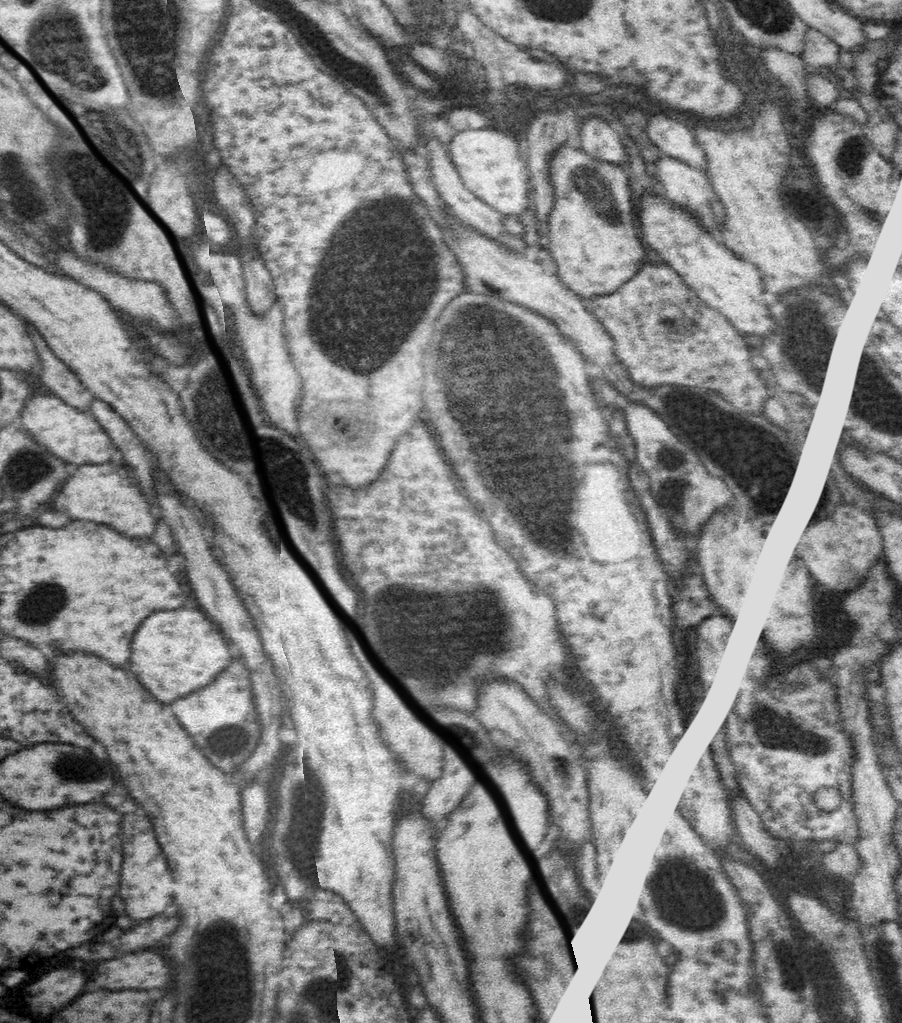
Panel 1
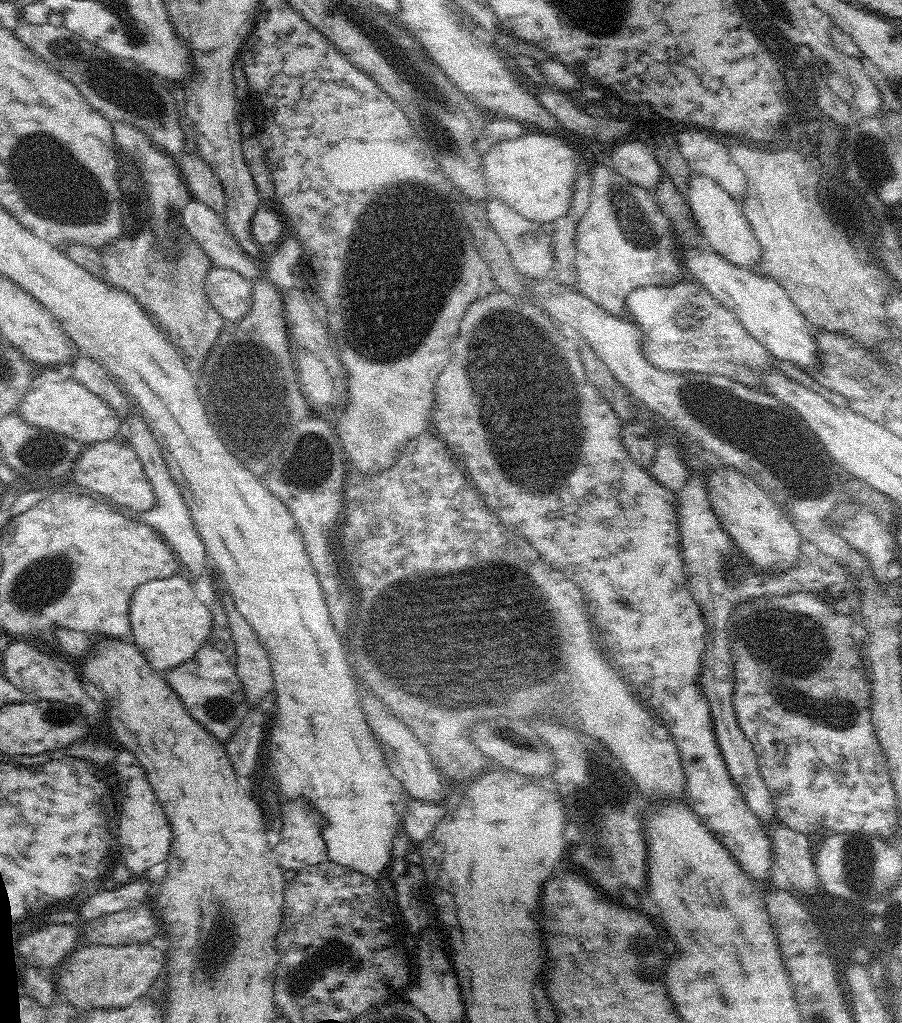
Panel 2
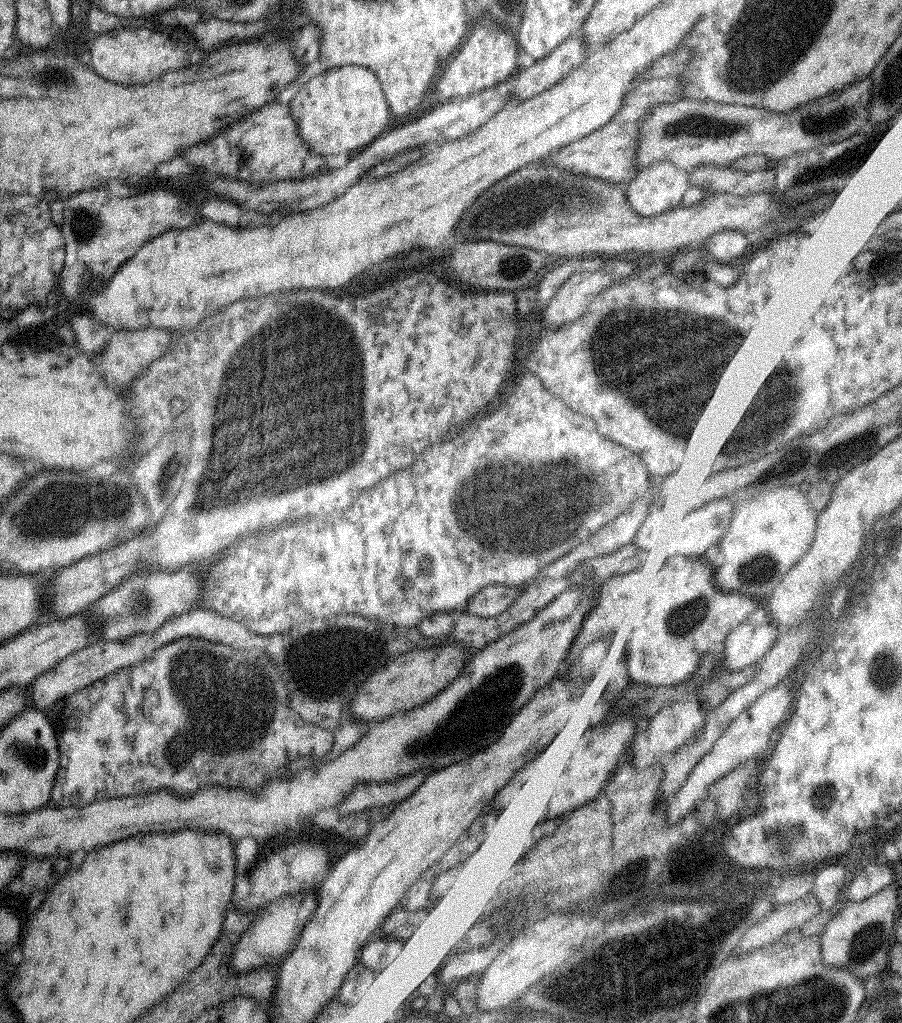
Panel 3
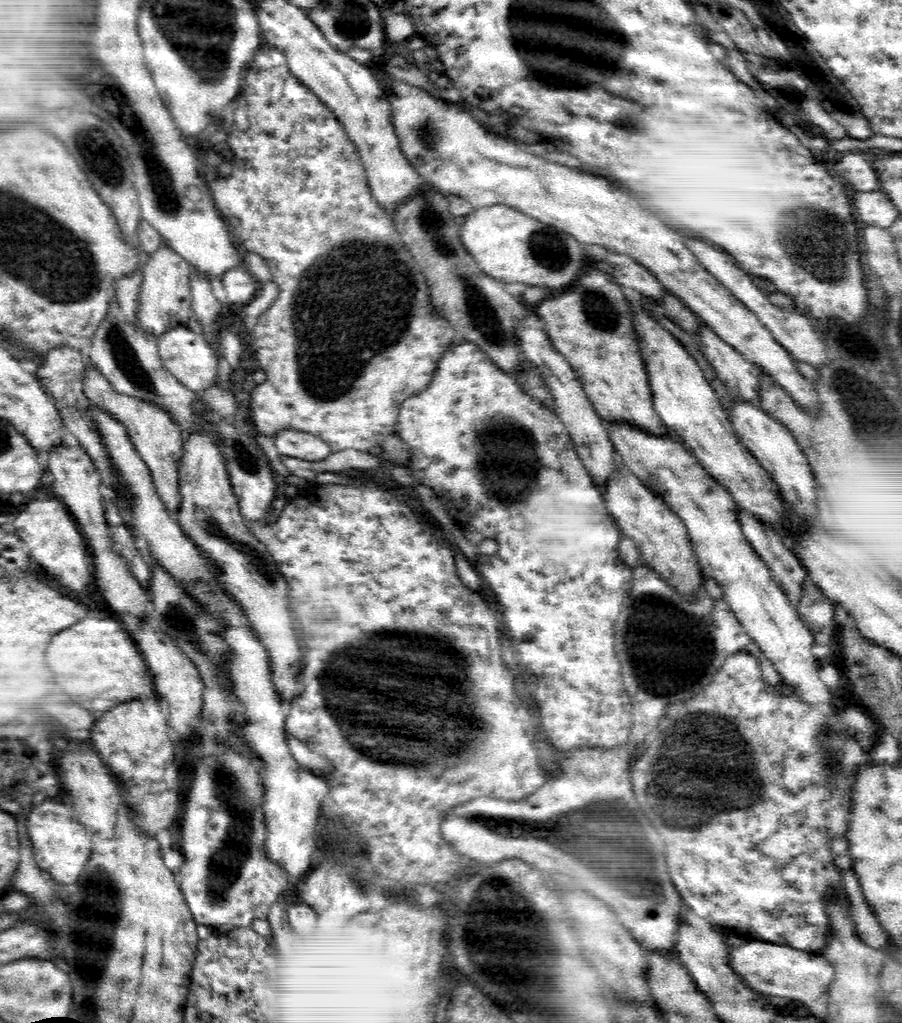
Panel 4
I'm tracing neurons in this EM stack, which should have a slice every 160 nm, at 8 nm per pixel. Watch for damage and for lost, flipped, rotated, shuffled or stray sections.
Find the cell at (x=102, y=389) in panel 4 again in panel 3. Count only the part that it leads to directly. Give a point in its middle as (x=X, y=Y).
(x=609, y=154)

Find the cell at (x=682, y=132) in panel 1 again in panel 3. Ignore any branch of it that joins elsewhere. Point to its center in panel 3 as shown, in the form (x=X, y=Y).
(x=747, y=739)

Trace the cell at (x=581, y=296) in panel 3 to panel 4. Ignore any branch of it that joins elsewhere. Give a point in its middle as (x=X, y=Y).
(x=292, y=442)

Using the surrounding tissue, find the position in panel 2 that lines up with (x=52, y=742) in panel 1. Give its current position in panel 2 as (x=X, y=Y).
(x=61, y=693)

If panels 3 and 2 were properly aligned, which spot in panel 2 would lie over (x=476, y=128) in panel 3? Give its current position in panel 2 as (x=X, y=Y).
(x=177, y=489)

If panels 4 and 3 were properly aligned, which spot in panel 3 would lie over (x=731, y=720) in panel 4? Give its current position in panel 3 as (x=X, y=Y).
(x=257, y=727)

